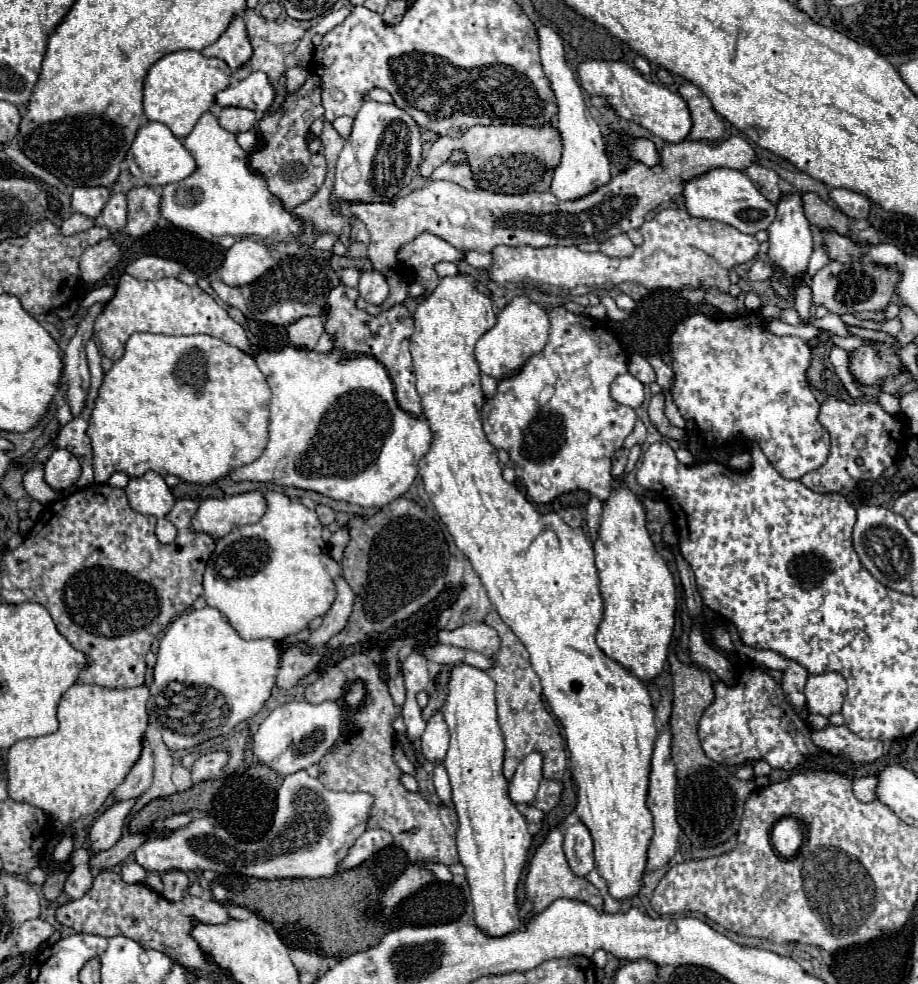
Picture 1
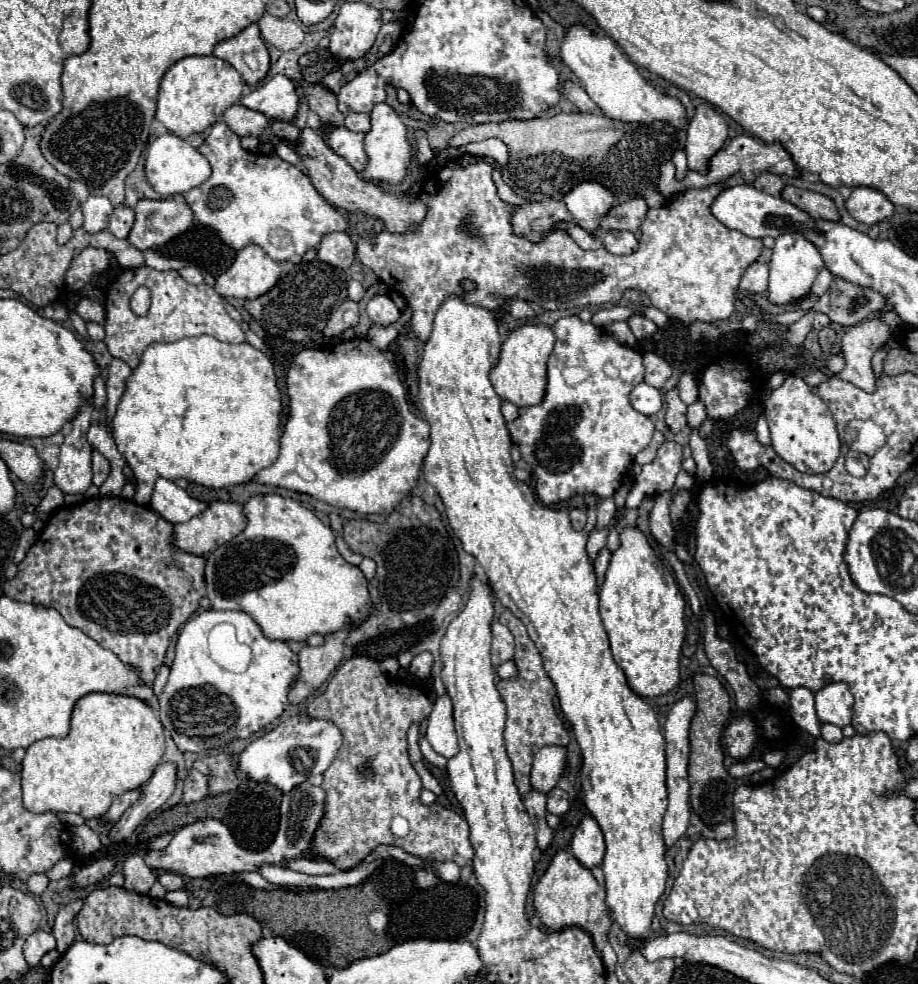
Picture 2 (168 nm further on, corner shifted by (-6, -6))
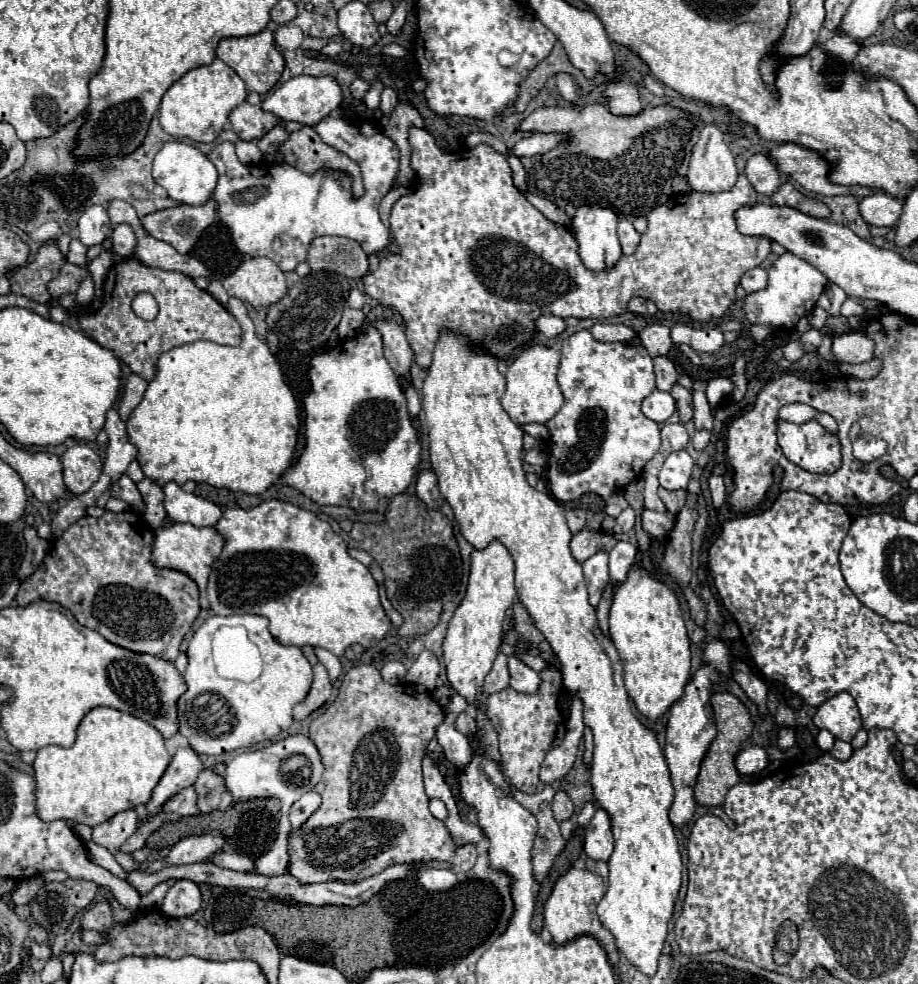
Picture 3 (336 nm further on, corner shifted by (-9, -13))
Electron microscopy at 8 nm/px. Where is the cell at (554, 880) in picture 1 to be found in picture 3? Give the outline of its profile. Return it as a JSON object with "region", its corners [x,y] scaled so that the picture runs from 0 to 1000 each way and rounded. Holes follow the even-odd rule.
{"region":[[[620,882],[615,890],[611,890],[605,900],[602,900],[602,907],[600,911],[596,913],[594,917],[594,923],[592,923],[592,933],[594,933],[594,941],[596,945],[600,947],[602,955],[607,959],[615,959],[629,951],[635,951],[635,949],[642,949],[646,953],[653,955],[653,959],[659,963],[661,972],[663,972],[663,978],[670,982],[674,978],[674,965],[670,961],[670,953],[668,949],[653,937],[650,933],[650,927],[648,927],[648,921],[650,917],[655,917],[659,909],[659,898],[657,894],[642,886],[642,884],[629,884],[629,882]]]}

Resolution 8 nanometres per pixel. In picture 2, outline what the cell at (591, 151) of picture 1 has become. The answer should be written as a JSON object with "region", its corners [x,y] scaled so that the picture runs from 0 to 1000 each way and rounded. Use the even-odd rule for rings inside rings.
{"region":[[[632,186],[614,200],[614,206],[619,208],[625,227],[645,239],[654,235],[654,223],[671,208],[669,198],[654,186]]]}

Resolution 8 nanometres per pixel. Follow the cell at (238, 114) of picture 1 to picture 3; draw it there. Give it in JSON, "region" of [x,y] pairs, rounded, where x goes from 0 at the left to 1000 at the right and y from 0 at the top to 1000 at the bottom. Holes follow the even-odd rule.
{"region":[[[263,104],[260,108],[256,108],[252,112],[249,124],[252,124],[254,134],[263,142],[282,142],[295,130],[300,130],[304,126],[304,122],[297,116],[286,114],[282,108],[273,108],[269,104]]]}

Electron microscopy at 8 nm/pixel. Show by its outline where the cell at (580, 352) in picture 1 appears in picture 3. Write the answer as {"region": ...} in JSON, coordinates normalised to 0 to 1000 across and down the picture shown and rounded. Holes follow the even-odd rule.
{"region":[[[631,335],[613,346],[611,370],[607,388],[613,398],[613,415],[594,431],[598,437],[598,467],[596,488],[598,500],[609,510],[622,510],[639,500],[653,502],[657,508],[679,500],[679,496],[698,484],[700,474],[714,463],[720,453],[718,431],[698,419],[698,409],[714,396],[714,380],[709,362],[700,352],[653,348],[642,335]]]}

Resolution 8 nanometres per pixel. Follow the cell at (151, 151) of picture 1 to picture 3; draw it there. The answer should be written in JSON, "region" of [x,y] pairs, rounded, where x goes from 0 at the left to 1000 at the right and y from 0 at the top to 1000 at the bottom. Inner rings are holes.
{"region":[[[182,144],[167,163],[167,181],[173,189],[178,189],[186,203],[195,207],[219,209],[230,201],[230,195],[236,189],[236,173],[230,163],[217,154],[212,148],[202,144]]]}

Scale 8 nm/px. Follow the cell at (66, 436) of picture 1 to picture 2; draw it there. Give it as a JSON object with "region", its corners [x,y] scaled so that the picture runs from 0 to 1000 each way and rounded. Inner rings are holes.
{"region":[[[102,458],[100,460],[100,473],[102,473],[102,493],[109,495],[120,483],[120,468],[111,460]]]}

